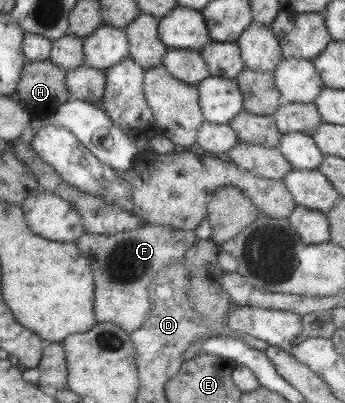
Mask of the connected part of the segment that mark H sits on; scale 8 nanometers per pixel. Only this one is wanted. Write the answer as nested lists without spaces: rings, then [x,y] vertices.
[[[47,60],[26,61],[16,84],[19,105],[31,117],[46,118],[70,98],[64,83],[66,70]]]

